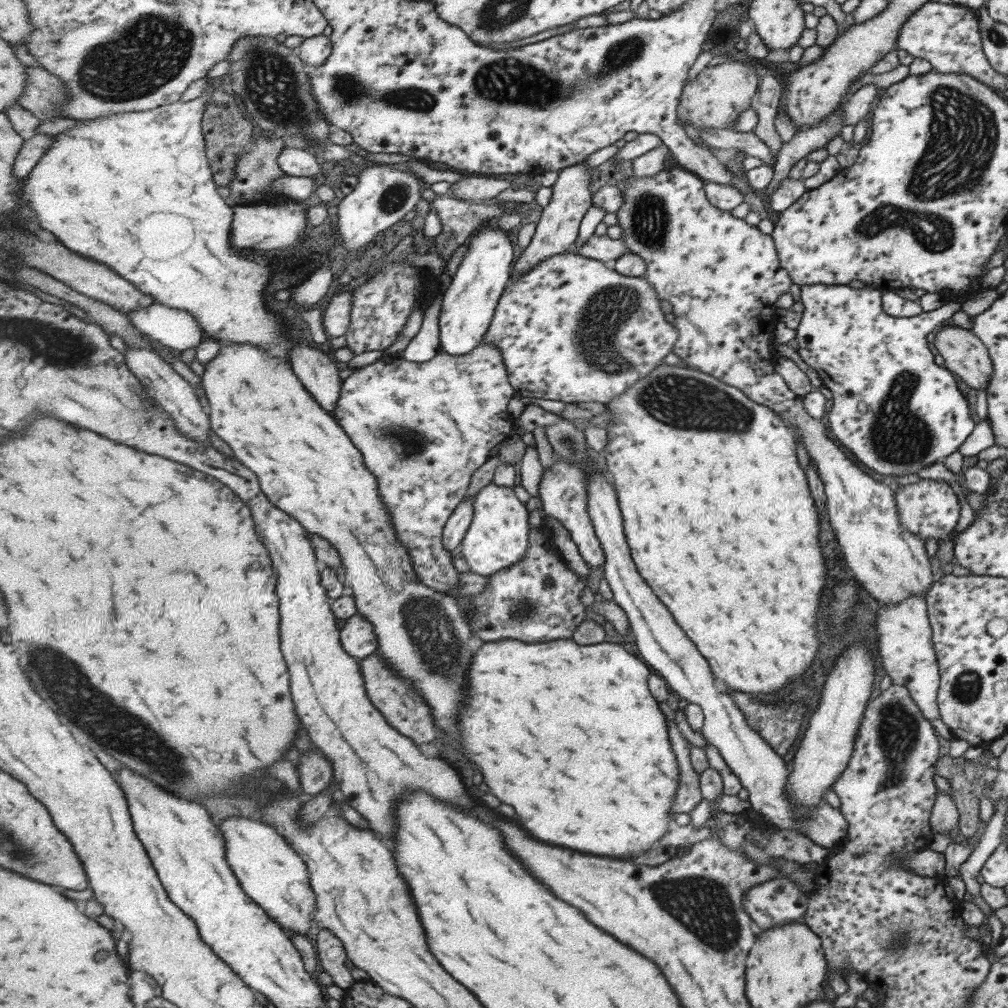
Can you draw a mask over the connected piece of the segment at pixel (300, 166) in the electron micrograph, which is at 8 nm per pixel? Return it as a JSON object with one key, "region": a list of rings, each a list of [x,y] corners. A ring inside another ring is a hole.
{"region":[[[287,147],[281,153],[279,164],[289,176],[314,178],[323,170],[322,161],[307,149]]]}

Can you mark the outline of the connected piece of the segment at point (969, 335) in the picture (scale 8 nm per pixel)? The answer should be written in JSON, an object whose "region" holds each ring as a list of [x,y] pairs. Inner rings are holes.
{"region":[[[944,322],[934,328],[933,346],[943,358],[944,367],[965,383],[969,388],[981,390],[987,388],[992,375],[992,364],[986,346],[968,329],[963,329],[951,322]]]}

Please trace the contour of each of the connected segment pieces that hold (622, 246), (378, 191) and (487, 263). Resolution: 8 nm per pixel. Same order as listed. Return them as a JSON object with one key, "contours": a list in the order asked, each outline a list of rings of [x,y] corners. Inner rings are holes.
{"contours":[[[[606,233],[592,234],[578,249],[578,255],[612,264],[629,252],[625,241],[609,238]]],[[[371,162],[371,166],[367,165],[356,177],[357,186],[340,201],[337,212],[339,234],[342,244],[349,252],[369,246],[381,232],[389,230],[397,222],[402,222],[417,206],[425,188],[419,176],[395,170],[393,166],[385,163]]],[[[491,220],[468,240],[465,253],[450,287],[443,294],[442,315],[440,316],[441,352],[453,356],[468,355],[483,344],[489,327],[492,326],[497,305],[508,288],[513,276],[511,268],[515,260],[515,246],[509,232]]]]}

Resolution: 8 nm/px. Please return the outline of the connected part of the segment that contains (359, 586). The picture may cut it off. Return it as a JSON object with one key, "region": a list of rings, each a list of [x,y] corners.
{"region":[[[229,343],[223,346],[216,357],[205,365],[201,378],[201,383],[206,392],[206,398],[209,404],[212,430],[234,450],[235,457],[239,461],[257,473],[257,476],[260,477],[261,488],[264,489],[264,493],[268,496],[268,499],[277,508],[296,517],[301,524],[304,524],[304,527],[307,528],[309,533],[315,533],[327,539],[341,553],[346,570],[342,576],[344,584],[347,586],[350,595],[354,598],[355,604],[357,604],[358,613],[363,615],[368,622],[371,622],[375,628],[375,634],[378,636],[377,653],[381,653],[383,660],[389,666],[393,667],[396,673],[399,673],[404,679],[411,681],[418,690],[418,693],[428,700],[428,703],[432,706],[437,724],[439,724],[439,718],[443,718],[443,716],[449,716],[449,718],[453,716],[453,720],[457,722],[459,702],[463,698],[463,690],[461,688],[465,688],[463,684],[465,684],[465,676],[467,676],[465,672],[469,670],[469,666],[473,662],[473,650],[469,646],[473,630],[469,627],[457,598],[449,597],[447,593],[437,591],[420,581],[408,548],[400,543],[400,537],[396,534],[396,525],[394,524],[394,520],[392,520],[392,513],[388,512],[388,508],[384,504],[384,497],[380,496],[379,480],[368,469],[368,465],[365,464],[364,453],[360,448],[356,447],[356,444],[353,444],[352,437],[345,432],[339,420],[321,406],[321,403],[313,397],[313,394],[299,378],[291,360],[273,358],[273,355],[264,348],[249,343]]]}

